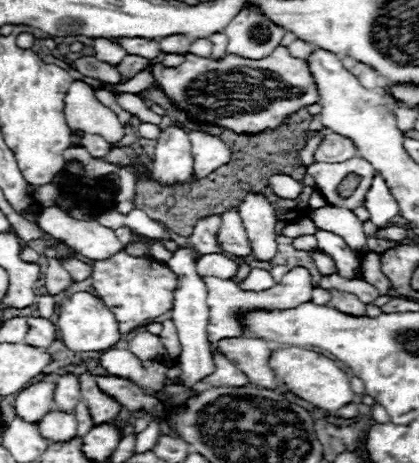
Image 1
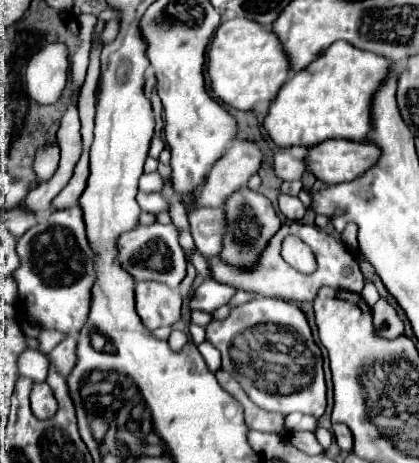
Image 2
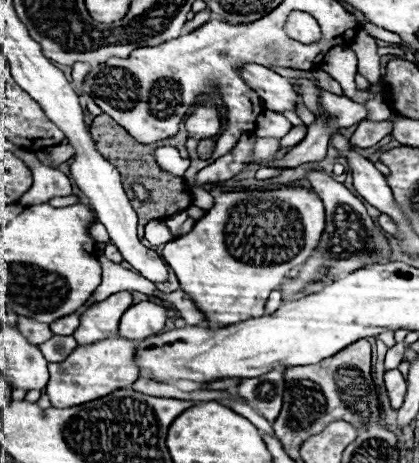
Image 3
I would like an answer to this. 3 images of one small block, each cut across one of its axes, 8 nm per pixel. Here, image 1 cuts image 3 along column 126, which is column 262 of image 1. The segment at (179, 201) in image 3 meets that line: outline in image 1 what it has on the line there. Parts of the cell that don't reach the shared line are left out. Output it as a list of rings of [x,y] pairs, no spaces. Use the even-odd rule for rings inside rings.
[[[302,108],[298,114],[292,114],[278,130],[270,130],[270,132],[262,132],[258,136],[238,136],[230,130],[224,130],[220,134],[220,138],[228,144],[228,146],[240,146],[240,150],[232,150],[232,158],[228,164],[224,164],[222,168],[218,168],[214,174],[210,174],[208,178],[204,178],[202,182],[186,182],[180,186],[160,186],[154,180],[148,178],[140,178],[136,182],[136,198],[134,198],[134,206],[144,210],[152,220],[166,224],[166,228],[174,230],[180,236],[190,236],[192,228],[196,224],[196,220],[200,220],[202,216],[208,214],[222,214],[230,208],[238,208],[244,200],[244,196],[250,190],[262,192],[270,204],[274,206],[276,218],[282,222],[294,222],[302,216],[308,214],[308,198],[312,194],[312,188],[304,188],[304,192],[296,198],[296,200],[278,200],[270,190],[268,190],[268,178],[274,174],[288,174],[294,180],[302,182],[304,174],[306,174],[306,166],[300,160],[300,152],[306,146],[308,140],[308,124],[310,124],[312,116],[308,114],[306,108]],[[280,152],[280,154],[278,154]],[[166,200],[174,200],[174,206],[168,208]]]

